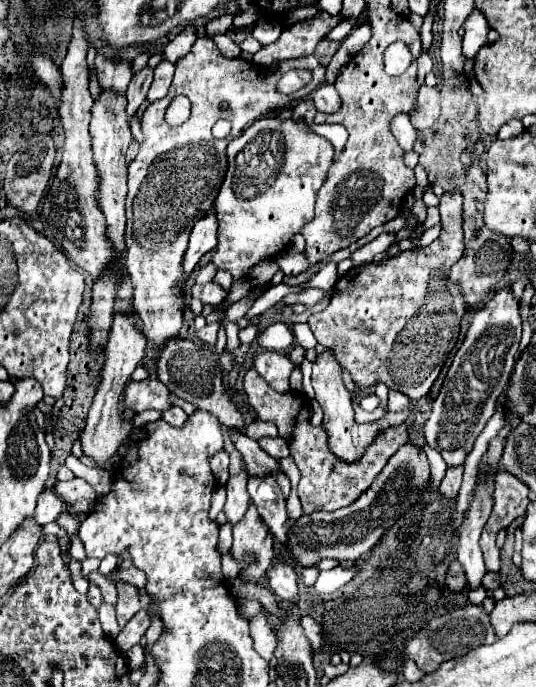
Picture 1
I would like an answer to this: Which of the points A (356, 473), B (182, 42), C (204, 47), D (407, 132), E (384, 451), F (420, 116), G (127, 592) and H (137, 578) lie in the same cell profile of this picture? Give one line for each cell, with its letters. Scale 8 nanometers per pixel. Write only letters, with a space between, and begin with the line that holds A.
A E
B
C
D
F
G
H

